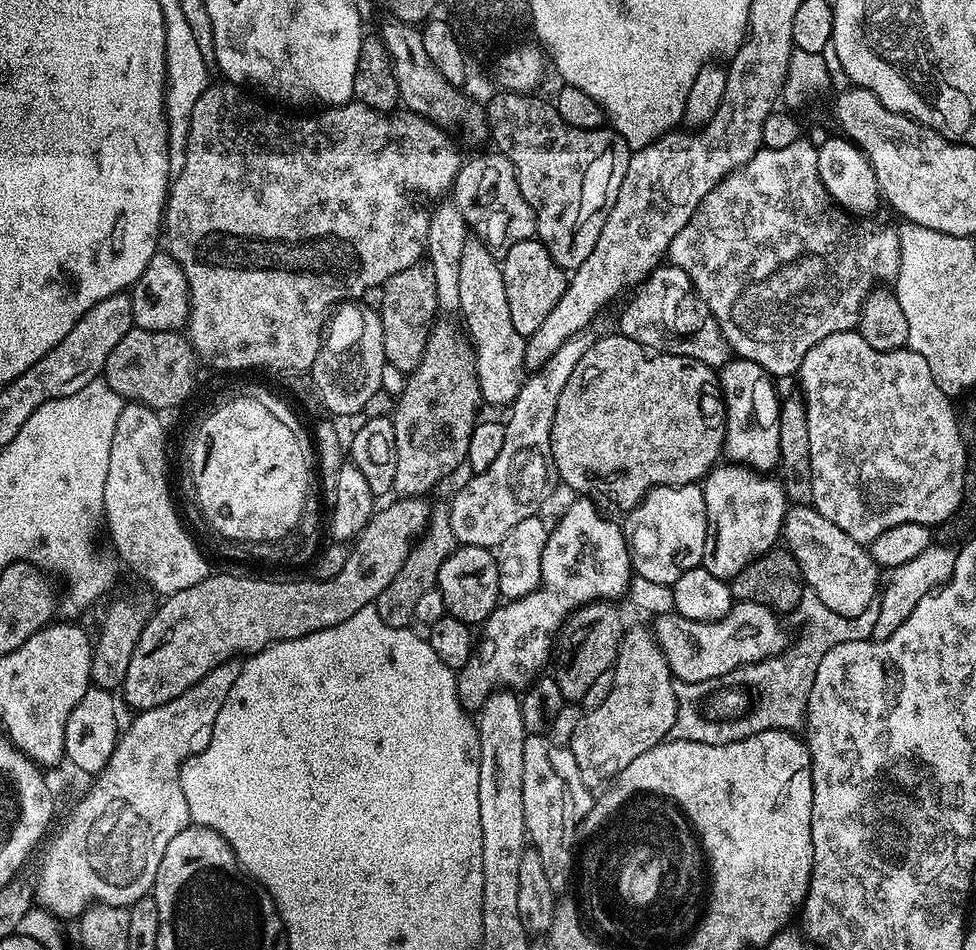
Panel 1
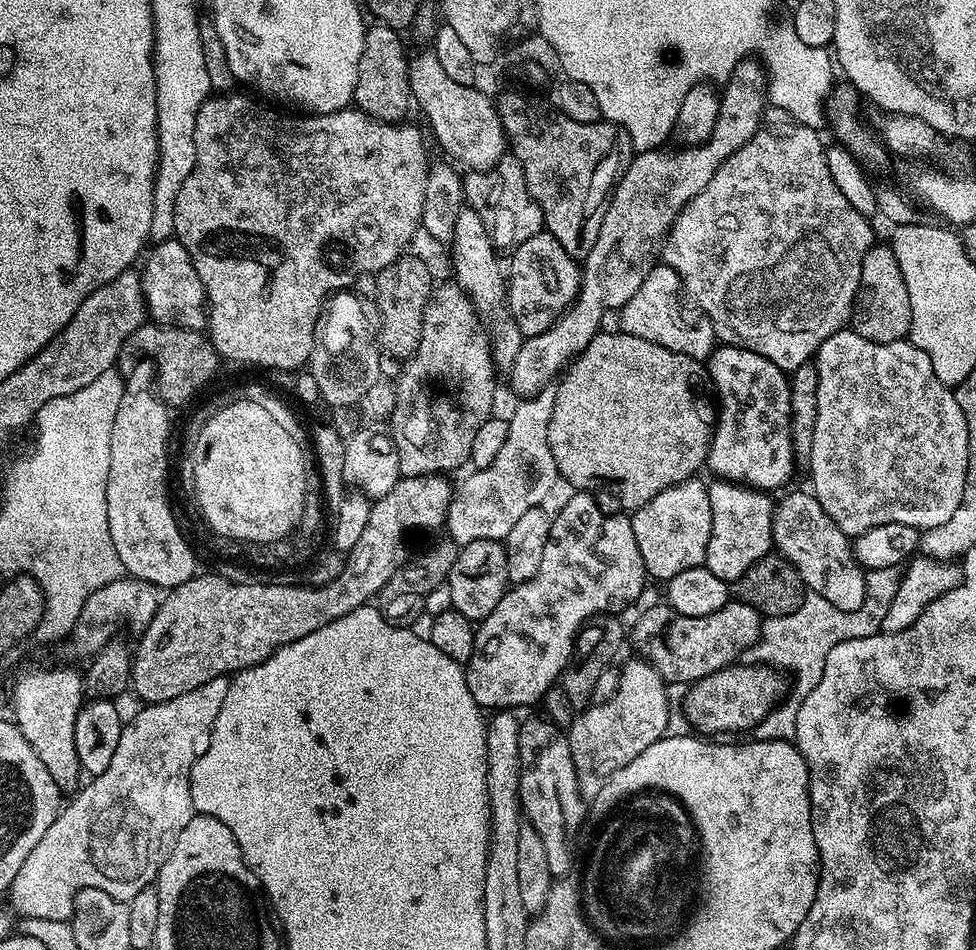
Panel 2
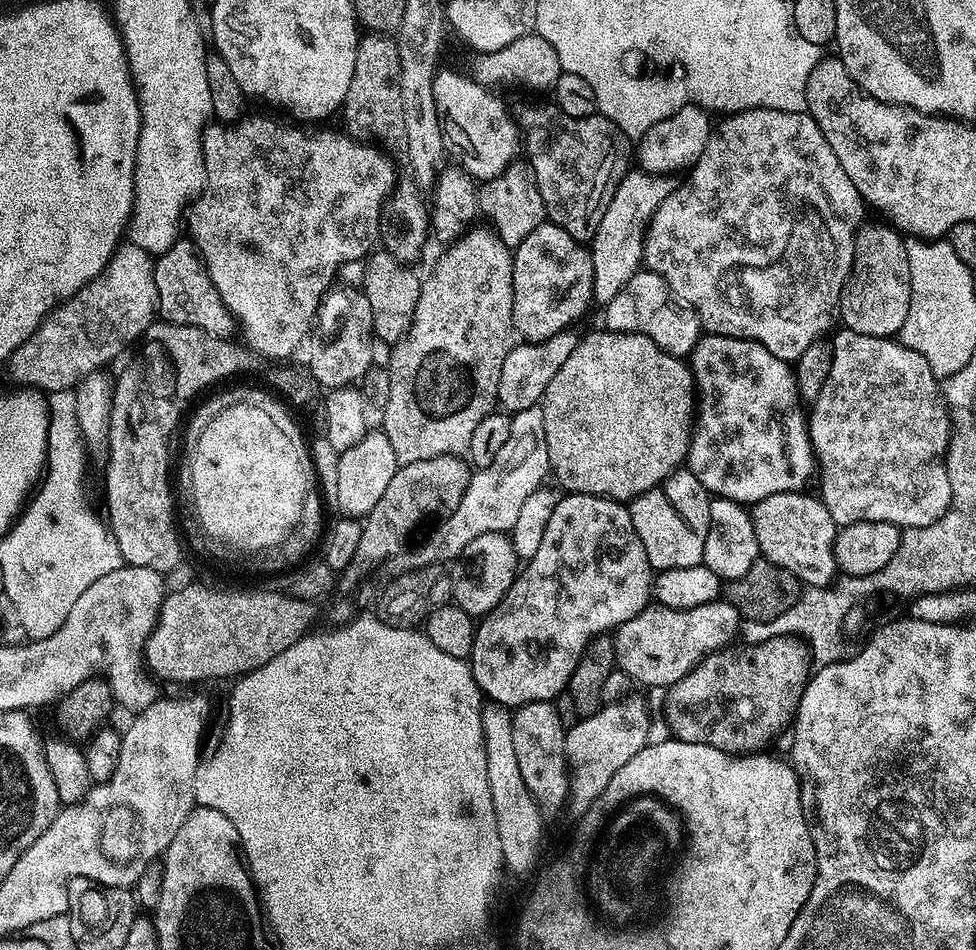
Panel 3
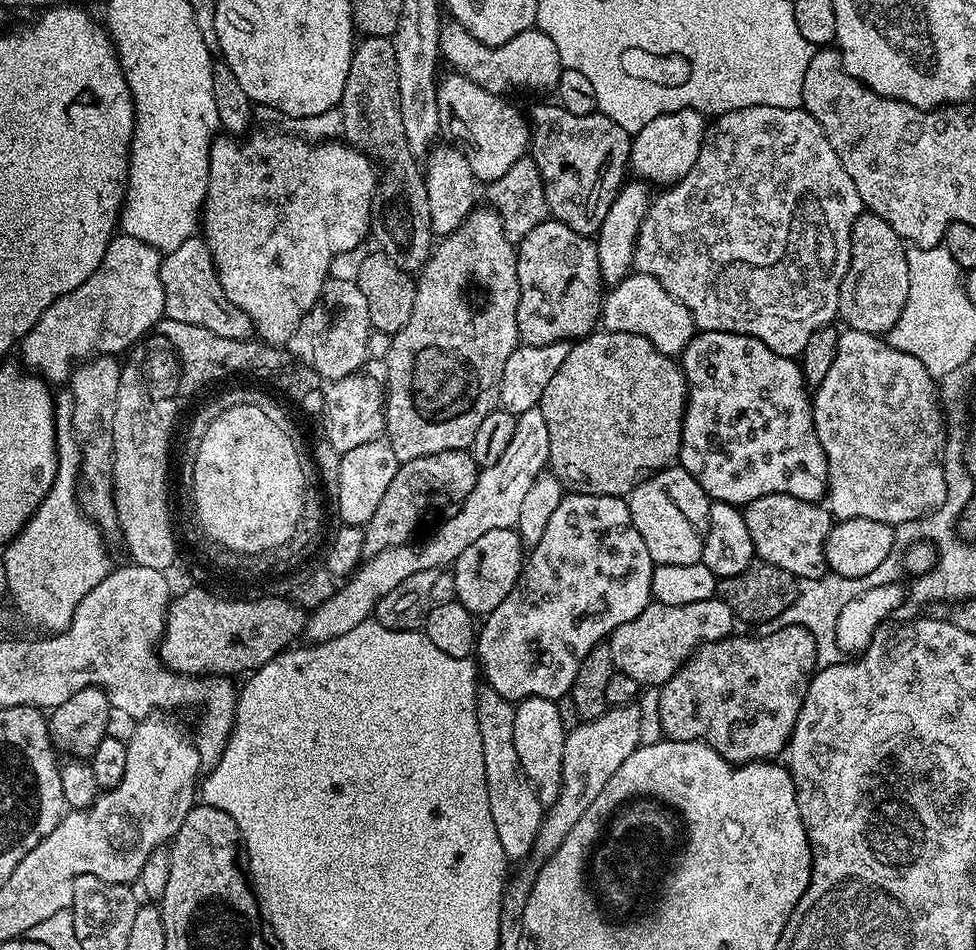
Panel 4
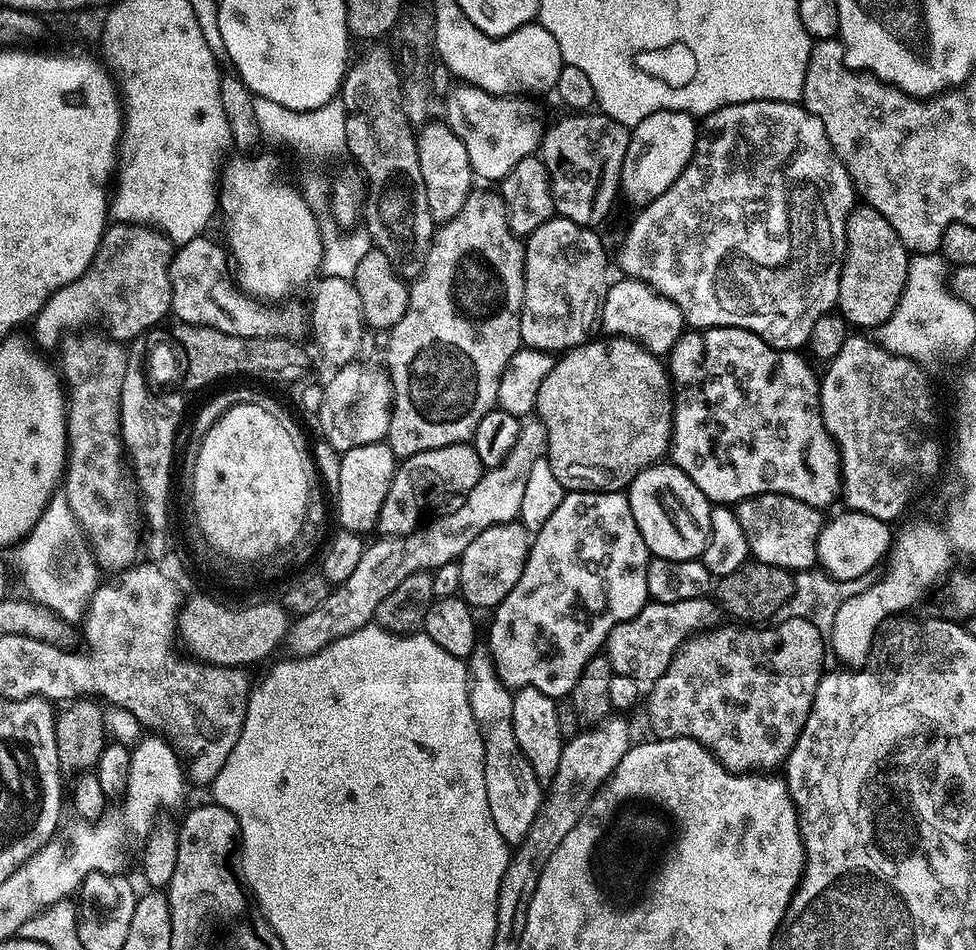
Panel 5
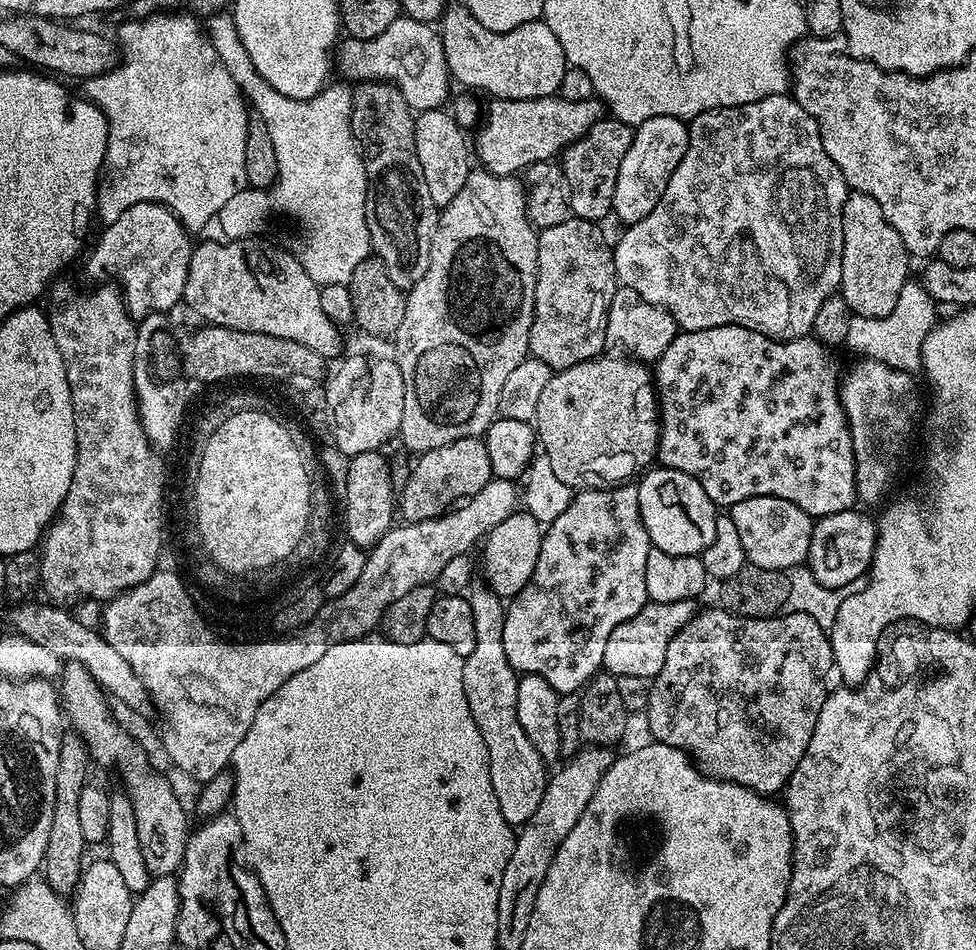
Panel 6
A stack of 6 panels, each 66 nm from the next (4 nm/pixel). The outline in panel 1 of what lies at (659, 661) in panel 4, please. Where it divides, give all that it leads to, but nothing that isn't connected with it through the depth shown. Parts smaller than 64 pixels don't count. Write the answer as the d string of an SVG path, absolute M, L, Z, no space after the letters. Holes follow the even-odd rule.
M737 600L732 609L720 620L698 622L679 612L662 613L655 617L656 641L677 681L707 685L707 680L719 676L731 677L747 664L757 663L768 656L778 656L786 648L781 617L758 602Z

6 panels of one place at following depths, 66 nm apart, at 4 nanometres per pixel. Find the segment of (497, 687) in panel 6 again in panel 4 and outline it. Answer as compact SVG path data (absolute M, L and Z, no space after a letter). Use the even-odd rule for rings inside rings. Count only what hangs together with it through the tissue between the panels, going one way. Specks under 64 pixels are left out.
M485 687L476 697L478 734L482 734L482 762L486 762L486 790L490 794L490 814L494 814L494 830L498 830L498 842L502 842L504 855L509 861L520 862L532 849L532 843L538 834L542 805L540 799L536 797L536 789L532 787L518 762L518 750L514 747L515 713L513 701L502 699L490 687Z

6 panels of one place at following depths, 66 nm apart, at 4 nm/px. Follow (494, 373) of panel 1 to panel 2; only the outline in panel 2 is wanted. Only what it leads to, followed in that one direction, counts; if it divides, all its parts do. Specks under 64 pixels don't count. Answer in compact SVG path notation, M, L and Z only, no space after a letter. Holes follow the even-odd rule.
M461 207L458 218L454 222L450 247L452 247L452 260L456 263L454 283L468 296L468 301L474 306L481 324L484 325L492 341L493 364L497 369L506 370L514 366L514 357L518 354L518 350L522 350L525 337L518 330L508 309L506 272L502 264L496 261L497 249L488 237L488 231L477 209Z

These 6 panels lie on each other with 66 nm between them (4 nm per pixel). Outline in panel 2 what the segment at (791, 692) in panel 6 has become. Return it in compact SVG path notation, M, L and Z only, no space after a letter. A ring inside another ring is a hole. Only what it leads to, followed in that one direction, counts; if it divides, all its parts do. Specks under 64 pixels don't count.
M737 662L734 664L728 665L728 667L723 668L722 670L718 670L714 674L710 674L706 678L702 678L701 680L696 681L695 684L691 685L687 689L688 692L684 696L684 700L682 700L682 707L683 713L688 721L688 727L691 729L693 733L696 734L703 734L705 737L708 738L720 738L723 732L748 732L751 733L753 729L755 729L756 725L760 724L765 718L767 718L770 711L781 703L782 697L785 695L786 692L786 684L784 688L784 680L785 677L781 675L779 671L777 671L774 667L767 667L763 664L745 664L743 662Z

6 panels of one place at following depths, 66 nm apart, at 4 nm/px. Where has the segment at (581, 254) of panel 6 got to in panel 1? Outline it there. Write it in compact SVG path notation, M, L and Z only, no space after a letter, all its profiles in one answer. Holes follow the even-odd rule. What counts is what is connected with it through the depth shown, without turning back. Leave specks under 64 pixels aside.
M539 238L514 242L503 253L502 263L499 265L502 270L502 278L506 282L506 302L510 306L510 318L514 321L514 330L518 334L528 337L542 326L542 321L554 306L558 306L558 298L568 289L569 277L565 269L559 268L550 258L546 246Z

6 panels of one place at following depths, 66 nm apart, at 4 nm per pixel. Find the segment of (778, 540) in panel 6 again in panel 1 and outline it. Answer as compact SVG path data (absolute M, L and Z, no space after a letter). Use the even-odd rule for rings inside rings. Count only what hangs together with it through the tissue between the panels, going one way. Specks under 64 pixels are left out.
M808 504L789 507L784 513L782 540L789 552L798 562L807 587L814 589L822 602L834 610L835 614L856 617L863 616L870 604L877 599L882 584L881 569L873 562L872 553L865 545L858 543L850 534L838 530L830 518L822 518L818 510Z

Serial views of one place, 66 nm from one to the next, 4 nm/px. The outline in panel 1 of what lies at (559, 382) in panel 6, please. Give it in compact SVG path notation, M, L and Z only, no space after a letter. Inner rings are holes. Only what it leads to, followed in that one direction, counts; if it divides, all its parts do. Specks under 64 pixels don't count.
M619 334L604 336L601 340L596 338L574 367L574 374L570 374L570 382L566 382L562 390L562 398L558 398L558 406L554 410L552 453L556 463L556 474L563 483L565 480L576 491L576 494L593 501L601 512L627 514L639 506L645 494L652 488L677 488L683 484L703 481L704 477L716 467L724 451L724 422L724 396L720 392L717 373L710 366L694 358L672 356L668 352L654 352Z

